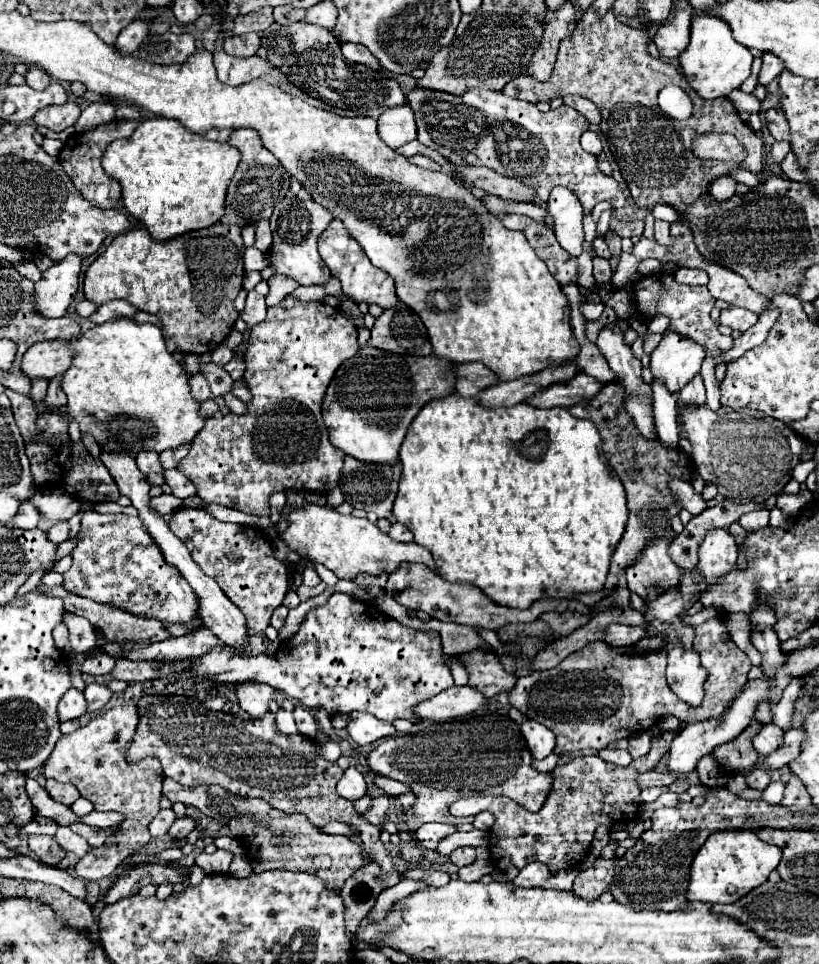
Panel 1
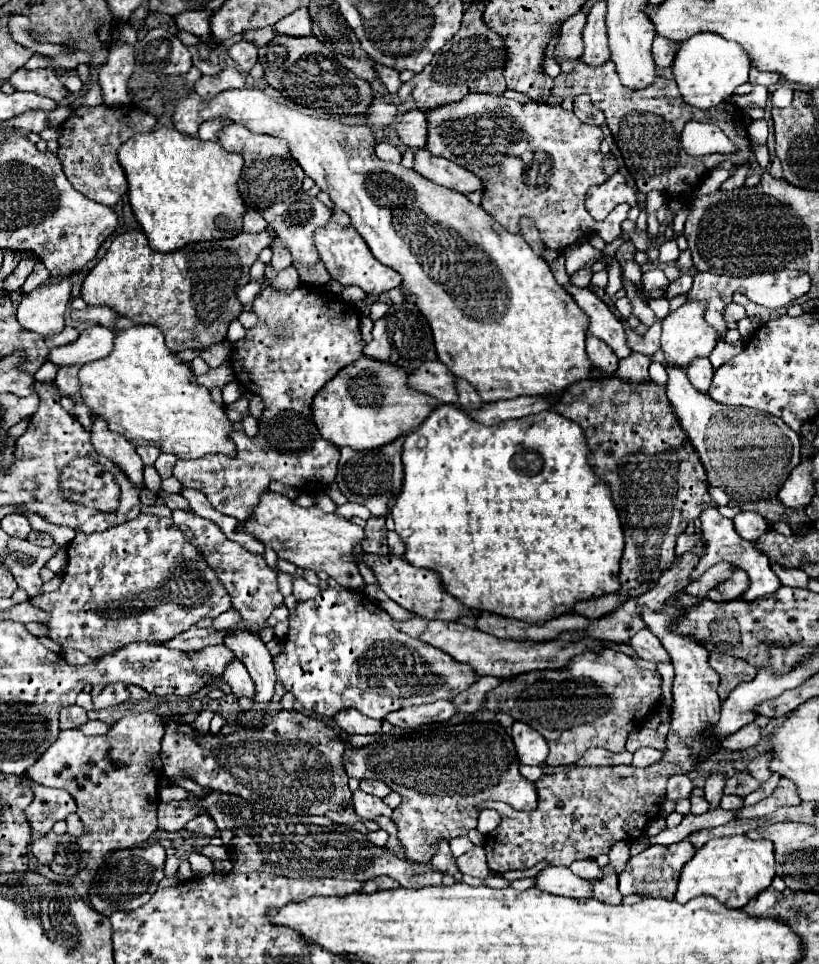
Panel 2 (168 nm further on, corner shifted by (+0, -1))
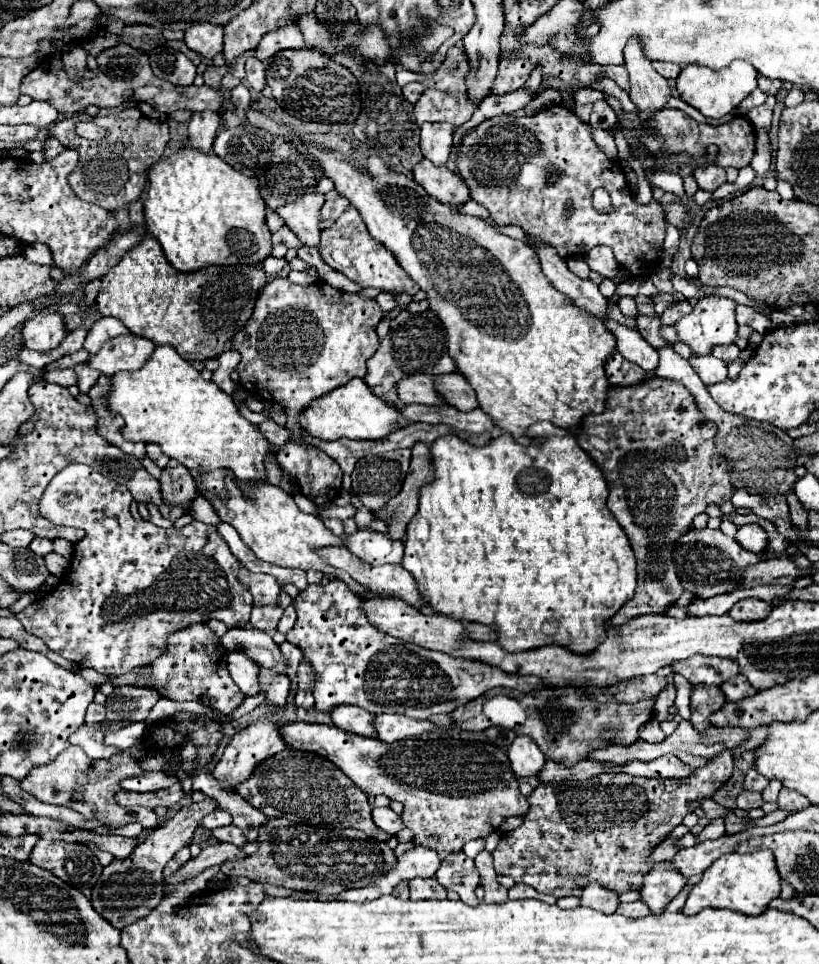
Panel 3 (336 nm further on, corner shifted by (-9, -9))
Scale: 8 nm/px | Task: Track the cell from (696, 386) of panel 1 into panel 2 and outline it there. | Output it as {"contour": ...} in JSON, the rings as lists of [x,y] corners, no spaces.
{"contour":[[[696,358],[696,362],[690,362],[688,368],[688,378],[690,382],[700,390],[700,392],[708,392],[710,388],[710,382],[712,382],[712,374],[714,374],[714,368],[710,364],[708,358]]]}

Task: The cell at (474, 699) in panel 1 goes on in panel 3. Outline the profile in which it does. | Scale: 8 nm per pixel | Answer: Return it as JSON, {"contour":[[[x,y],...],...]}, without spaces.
{"contour":[[[379,714],[375,716],[375,726],[379,732],[379,740],[385,740],[389,744],[403,738],[419,736],[423,732],[431,732],[435,728],[435,724],[429,720],[409,718],[403,714]]]}

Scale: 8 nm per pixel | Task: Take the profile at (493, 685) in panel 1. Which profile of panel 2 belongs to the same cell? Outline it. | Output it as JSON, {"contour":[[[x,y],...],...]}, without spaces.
{"contour":[[[482,676],[476,684],[472,684],[468,690],[456,694],[452,698],[452,704],[458,712],[466,712],[466,714],[472,714],[476,712],[482,704],[484,704],[484,694],[488,694],[494,686],[498,686],[502,680],[498,678],[492,678],[492,676]]]}

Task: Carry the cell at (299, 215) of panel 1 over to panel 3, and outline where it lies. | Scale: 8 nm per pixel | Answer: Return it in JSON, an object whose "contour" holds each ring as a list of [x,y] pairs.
{"contour":[[[307,194],[295,202],[289,202],[281,208],[277,208],[277,214],[285,220],[285,226],[291,228],[291,232],[311,248],[319,246],[321,236],[321,206],[325,198],[321,194]]]}

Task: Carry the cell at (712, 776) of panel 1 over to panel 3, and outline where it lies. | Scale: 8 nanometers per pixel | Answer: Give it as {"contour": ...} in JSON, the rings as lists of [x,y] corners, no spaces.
{"contour":[[[713,818],[713,820],[703,828],[703,832],[697,836],[697,840],[705,840],[705,838],[719,838],[721,834],[725,834],[723,818]]]}

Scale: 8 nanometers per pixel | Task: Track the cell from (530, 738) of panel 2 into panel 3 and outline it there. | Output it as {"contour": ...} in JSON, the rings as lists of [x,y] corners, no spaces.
{"contour":[[[517,736],[515,742],[507,748],[507,754],[513,766],[513,772],[521,778],[537,776],[545,766],[545,756],[529,736]]]}

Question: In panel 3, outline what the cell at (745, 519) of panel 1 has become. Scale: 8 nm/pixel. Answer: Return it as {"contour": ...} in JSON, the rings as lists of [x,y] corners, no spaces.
{"contour":[[[745,524],[745,526],[739,526],[739,530],[735,534],[735,540],[745,550],[751,550],[751,552],[759,554],[767,546],[767,532],[759,524]]]}

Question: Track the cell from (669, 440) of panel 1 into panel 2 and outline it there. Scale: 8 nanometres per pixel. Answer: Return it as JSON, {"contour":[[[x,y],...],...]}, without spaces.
{"contour":[[[650,362],[650,380],[656,380],[658,384],[666,384],[666,368],[664,368],[664,364],[660,364],[660,362]]]}

